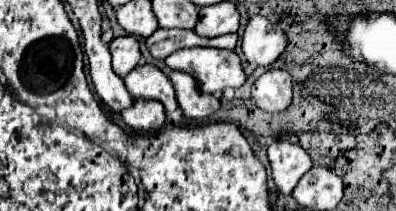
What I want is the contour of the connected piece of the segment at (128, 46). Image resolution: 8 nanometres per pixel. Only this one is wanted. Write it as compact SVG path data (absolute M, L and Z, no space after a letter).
M134 36L114 38L110 42L110 54L112 54L112 68L114 68L114 72L120 78L124 78L130 70L134 70L138 66L138 60L140 60L138 40Z

